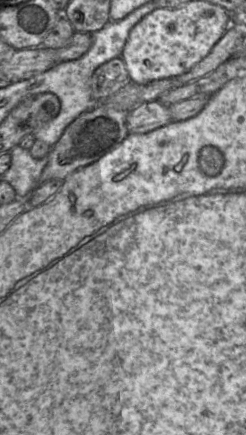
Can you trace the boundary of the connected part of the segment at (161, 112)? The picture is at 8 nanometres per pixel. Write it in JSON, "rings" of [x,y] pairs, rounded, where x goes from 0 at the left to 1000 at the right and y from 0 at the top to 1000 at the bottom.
{"rings":[[[646,232],[565,239],[520,257],[512,290],[524,308],[581,308],[699,278],[687,244]]]}

